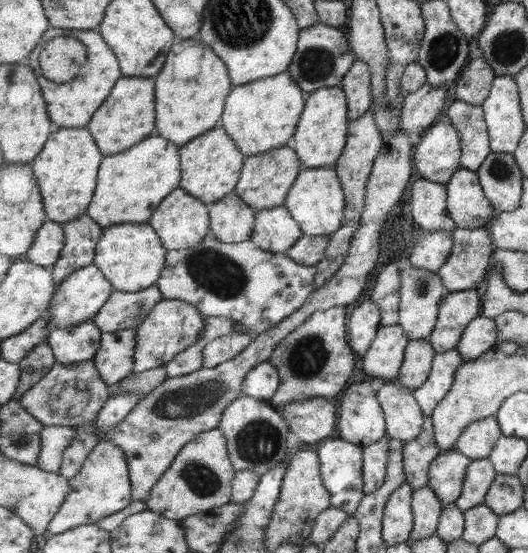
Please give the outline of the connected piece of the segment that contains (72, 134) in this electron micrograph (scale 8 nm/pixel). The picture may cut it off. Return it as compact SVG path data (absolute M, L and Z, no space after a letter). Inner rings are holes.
M60 128L53 132L41 153L31 162L37 179L40 182L40 190L44 196L45 209L48 220L59 222L72 222L88 213L90 203L96 194L98 173L104 158L103 152L88 128Z

